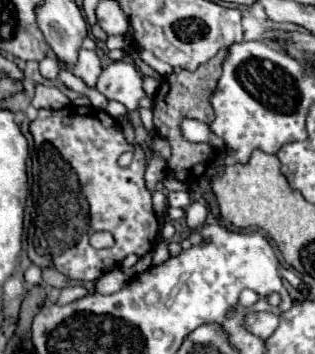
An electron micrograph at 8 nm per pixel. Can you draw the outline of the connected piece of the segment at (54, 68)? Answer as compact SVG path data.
M44 58L40 62L40 74L44 78L48 78L48 80L56 80L58 70L60 70L60 66L58 66L58 60L56 58Z

